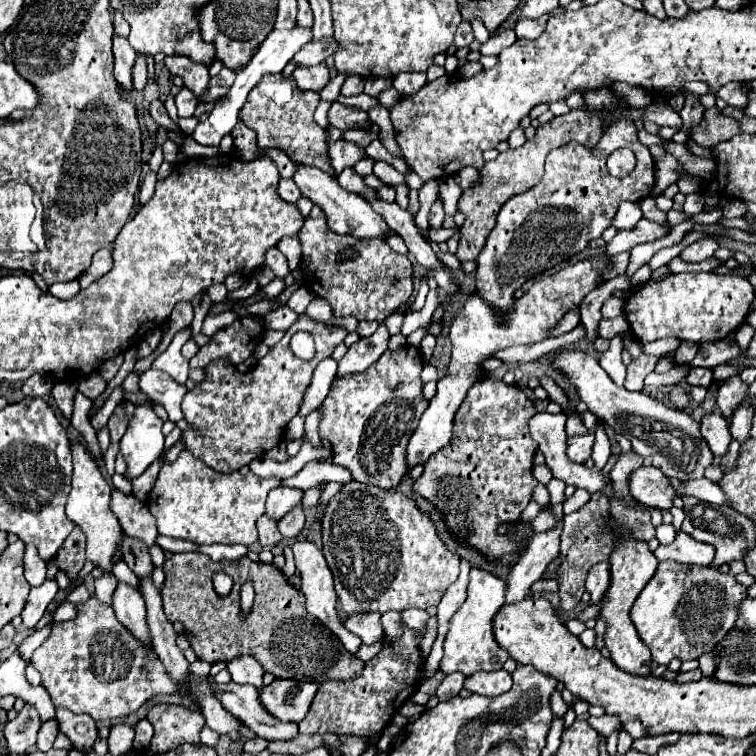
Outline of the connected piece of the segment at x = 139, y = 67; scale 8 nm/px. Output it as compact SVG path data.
M139 55L133 67L133 89L143 91L147 83L147 65L145 65L145 55Z

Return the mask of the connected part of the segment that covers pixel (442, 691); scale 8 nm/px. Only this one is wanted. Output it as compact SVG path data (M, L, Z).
M451 673L451 675L447 675L447 677L443 679L443 683L439 685L439 689L437 689L439 701L449 701L451 697L459 695L459 691L463 689L463 681L465 681L465 677L463 677L461 673Z

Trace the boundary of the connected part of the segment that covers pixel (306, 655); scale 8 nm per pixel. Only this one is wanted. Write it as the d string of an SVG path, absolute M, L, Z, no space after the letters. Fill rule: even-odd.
M191 551L175 553L171 559L165 559L163 571L165 583L161 597L165 615L171 623L183 623L185 637L201 661L217 663L251 655L261 663L265 673L271 673L277 679L297 679L311 683L323 683L327 679L351 679L365 667L363 661L355 659L343 649L341 641L333 637L327 627L317 623L317 619L305 611L305 597L299 589L287 583L289 579L273 563L253 563L247 557L215 563L207 555ZM215 571L225 571L233 577L235 585L231 595L219 597L213 591L211 575ZM247 581L253 583L255 605L251 615L241 619L239 589Z

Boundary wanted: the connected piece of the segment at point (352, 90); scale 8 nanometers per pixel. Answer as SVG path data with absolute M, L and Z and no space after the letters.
M351 75L341 87L341 95L359 95L359 93L363 93L363 87L365 87L365 79Z

